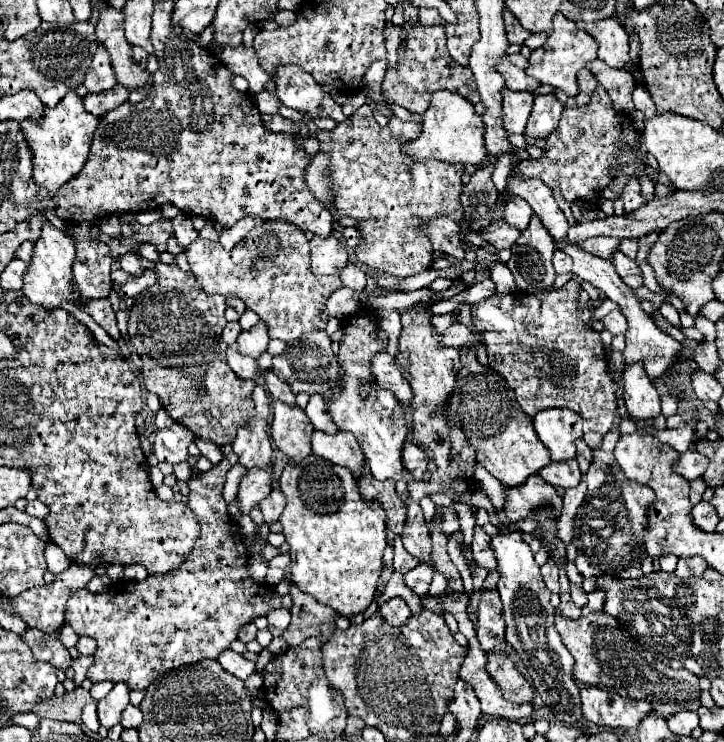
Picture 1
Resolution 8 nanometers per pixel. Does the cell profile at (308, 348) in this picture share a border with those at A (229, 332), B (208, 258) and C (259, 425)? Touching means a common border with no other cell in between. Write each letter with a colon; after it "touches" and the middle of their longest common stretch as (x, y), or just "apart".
A: apart
B: touches (305, 333)
C: apart

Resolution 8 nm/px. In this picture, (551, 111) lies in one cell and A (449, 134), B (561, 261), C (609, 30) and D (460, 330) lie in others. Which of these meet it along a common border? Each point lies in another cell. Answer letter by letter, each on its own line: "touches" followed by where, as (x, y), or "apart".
A: apart
B: apart
C: apart
D: apart

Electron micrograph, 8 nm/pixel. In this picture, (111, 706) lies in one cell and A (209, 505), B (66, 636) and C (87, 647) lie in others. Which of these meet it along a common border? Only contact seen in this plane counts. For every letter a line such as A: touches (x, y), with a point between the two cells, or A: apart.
A: touches (126, 684)
B: apart
C: apart

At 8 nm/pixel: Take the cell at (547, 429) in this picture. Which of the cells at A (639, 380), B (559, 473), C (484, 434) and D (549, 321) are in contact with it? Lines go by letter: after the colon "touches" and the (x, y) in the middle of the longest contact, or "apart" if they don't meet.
A: apart
B: touches (563, 460)
C: touches (540, 439)
D: touches (568, 409)

